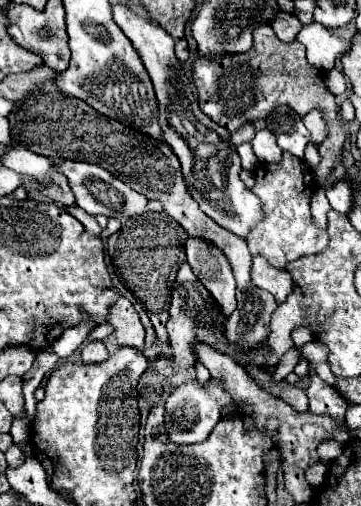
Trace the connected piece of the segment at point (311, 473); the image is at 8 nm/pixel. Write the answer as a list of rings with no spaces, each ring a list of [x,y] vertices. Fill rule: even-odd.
[[[324,463],[310,465],[306,469],[306,481],[310,481],[310,485],[316,489],[316,487],[320,487],[326,481],[326,471],[328,471],[328,467]]]

